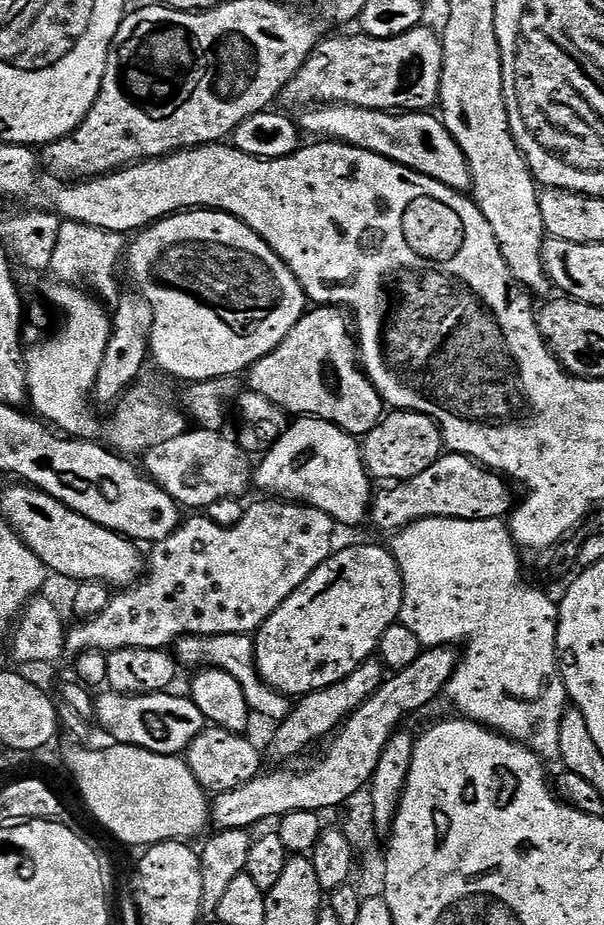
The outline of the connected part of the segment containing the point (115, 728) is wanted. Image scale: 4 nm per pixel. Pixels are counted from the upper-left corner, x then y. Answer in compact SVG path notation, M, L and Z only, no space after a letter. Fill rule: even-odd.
M111 690L103 692L95 699L94 718L117 744L138 746L163 756L181 755L208 724L191 697L176 698L165 692L142 696L126 696Z

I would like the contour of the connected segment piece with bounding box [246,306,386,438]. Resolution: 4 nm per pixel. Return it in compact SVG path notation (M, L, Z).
M316 306L305 311L304 317L297 322L294 330L290 330L290 334L286 334L284 341L252 365L246 376L247 387L253 392L265 395L293 417L325 420L338 426L343 432L362 438L384 419L386 405L358 363L358 344L350 331L349 321L347 324L343 315L345 313L336 306Z

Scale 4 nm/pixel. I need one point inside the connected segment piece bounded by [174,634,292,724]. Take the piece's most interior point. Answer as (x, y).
(234, 654)

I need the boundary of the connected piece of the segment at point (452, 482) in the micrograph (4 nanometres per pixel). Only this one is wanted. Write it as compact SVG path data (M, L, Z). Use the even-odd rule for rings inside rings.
M442 454L422 474L397 483L389 492L375 497L370 505L370 521L380 532L395 534L406 526L430 518L455 520L498 520L507 517L514 507L509 485L497 473L475 460L455 454Z

